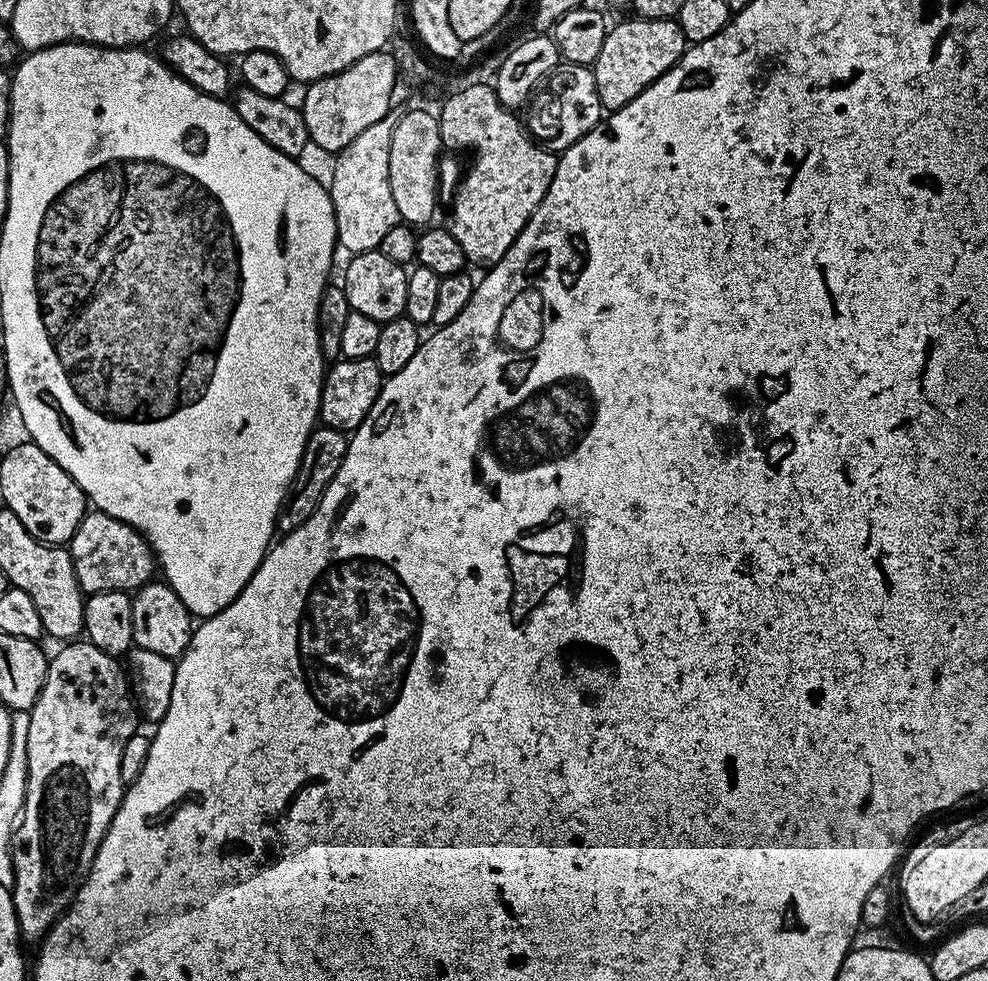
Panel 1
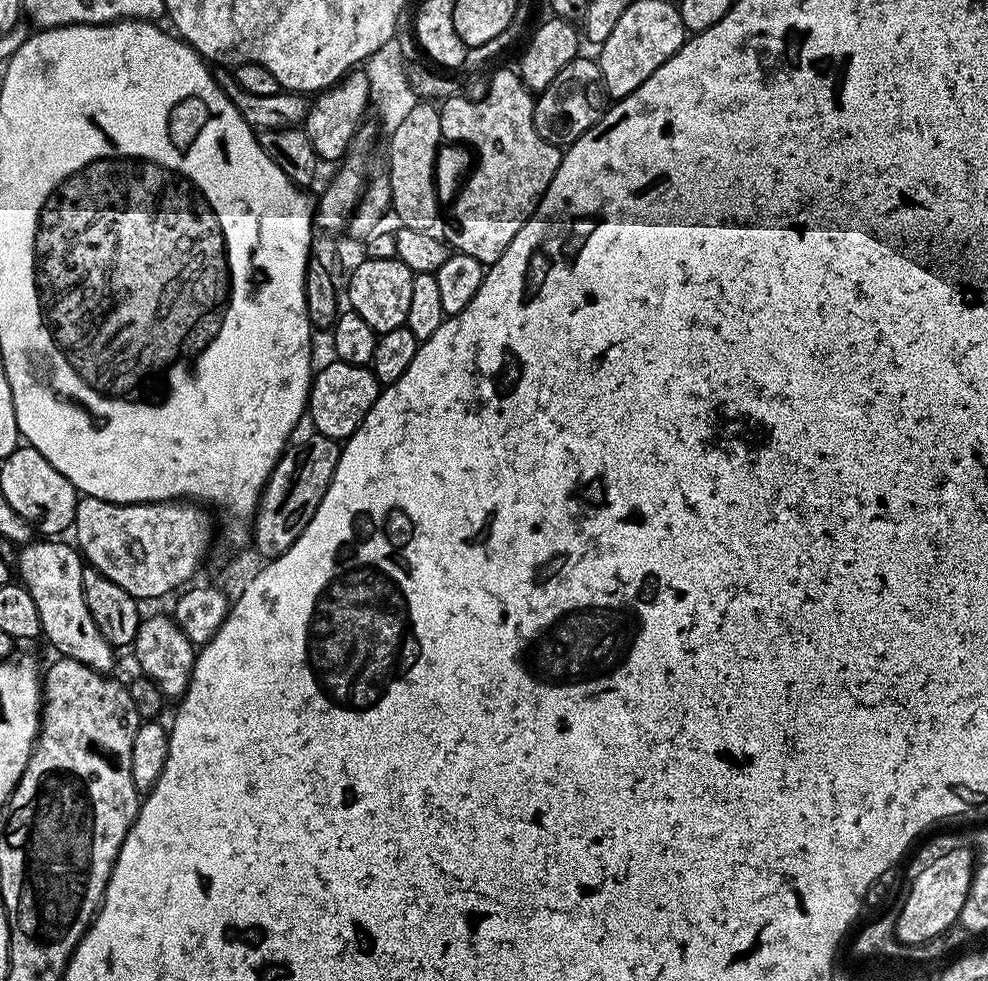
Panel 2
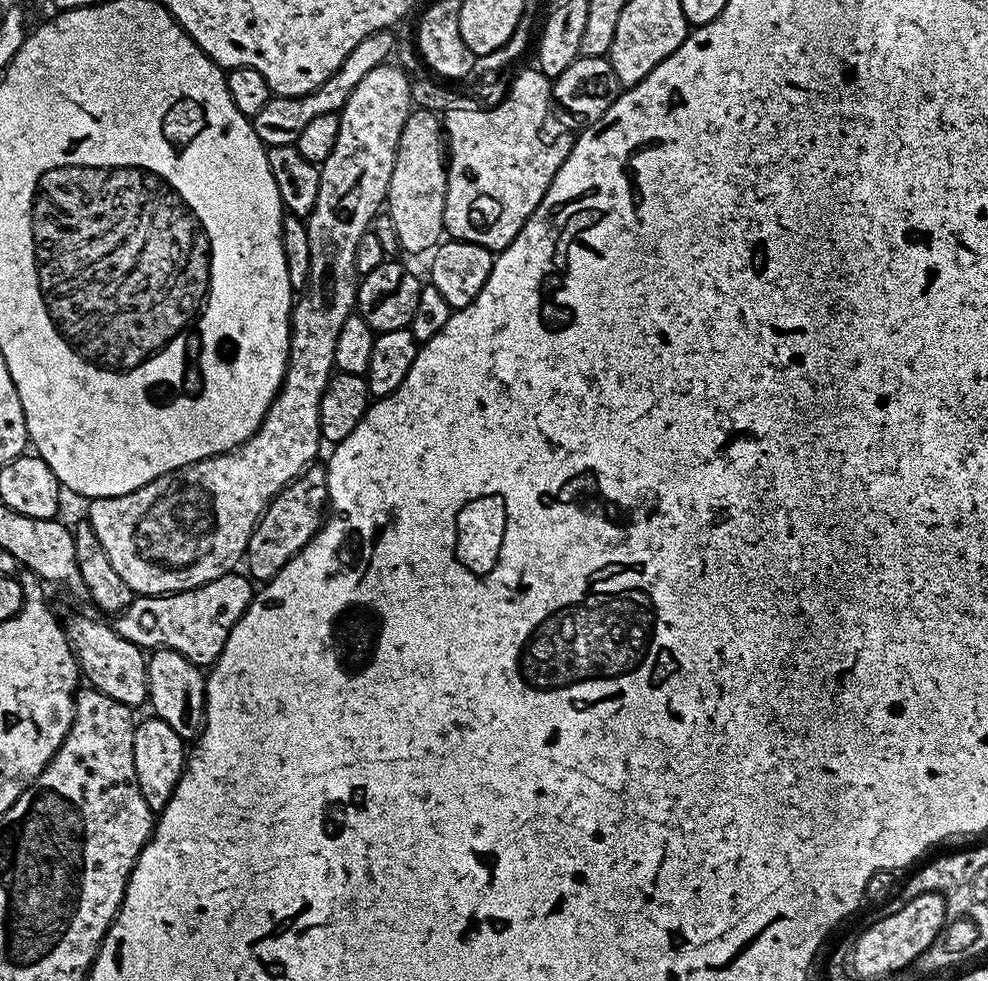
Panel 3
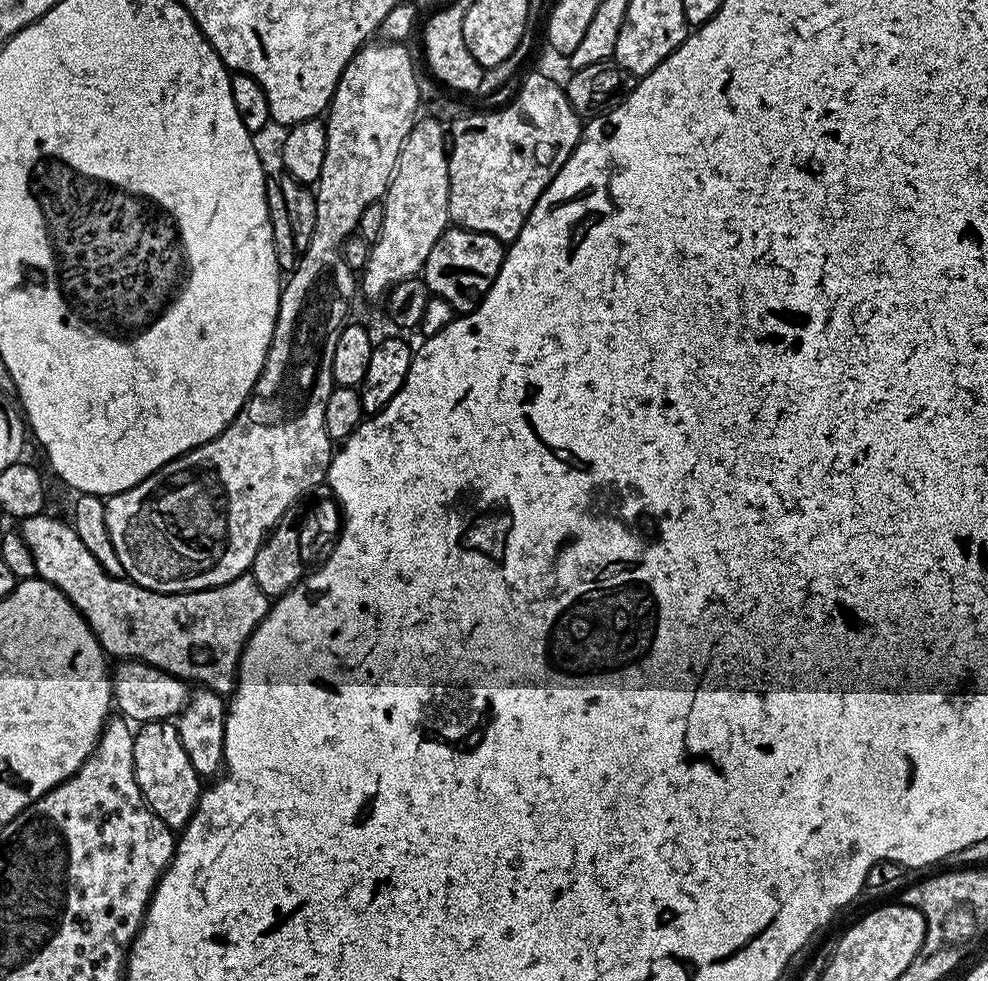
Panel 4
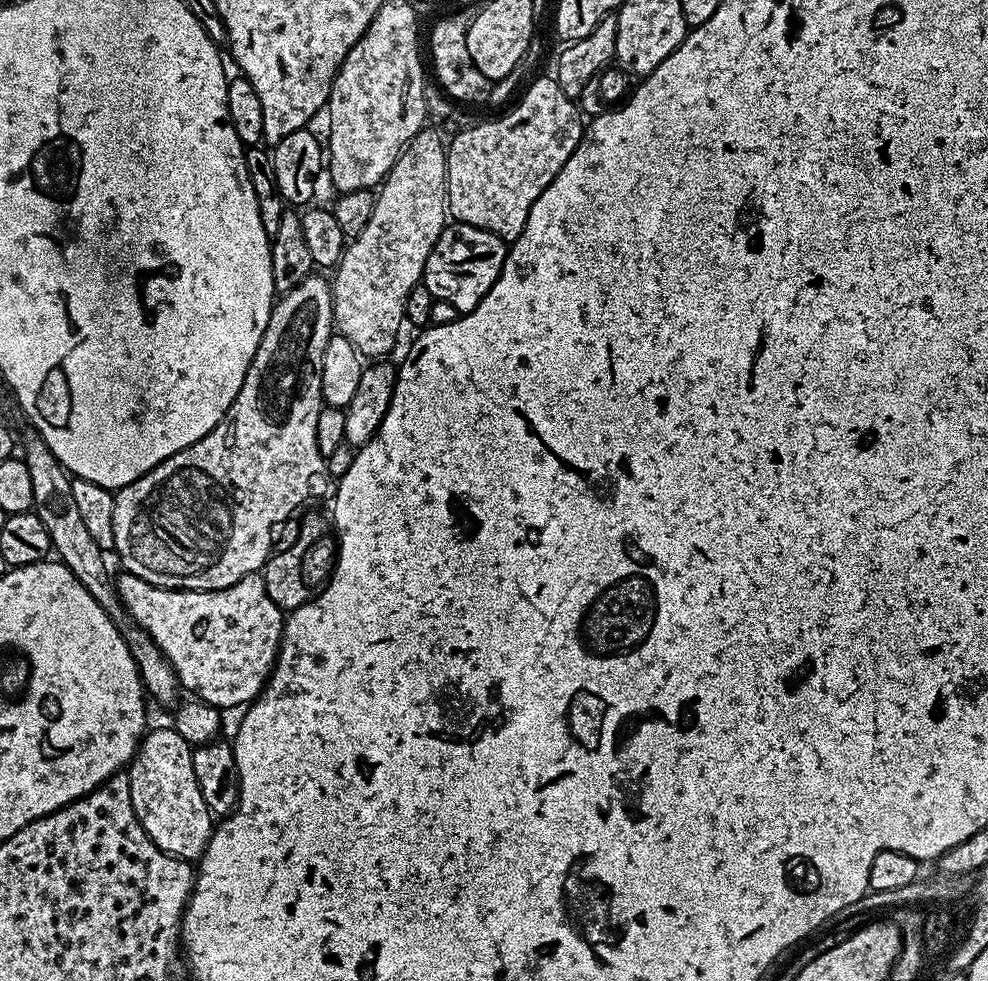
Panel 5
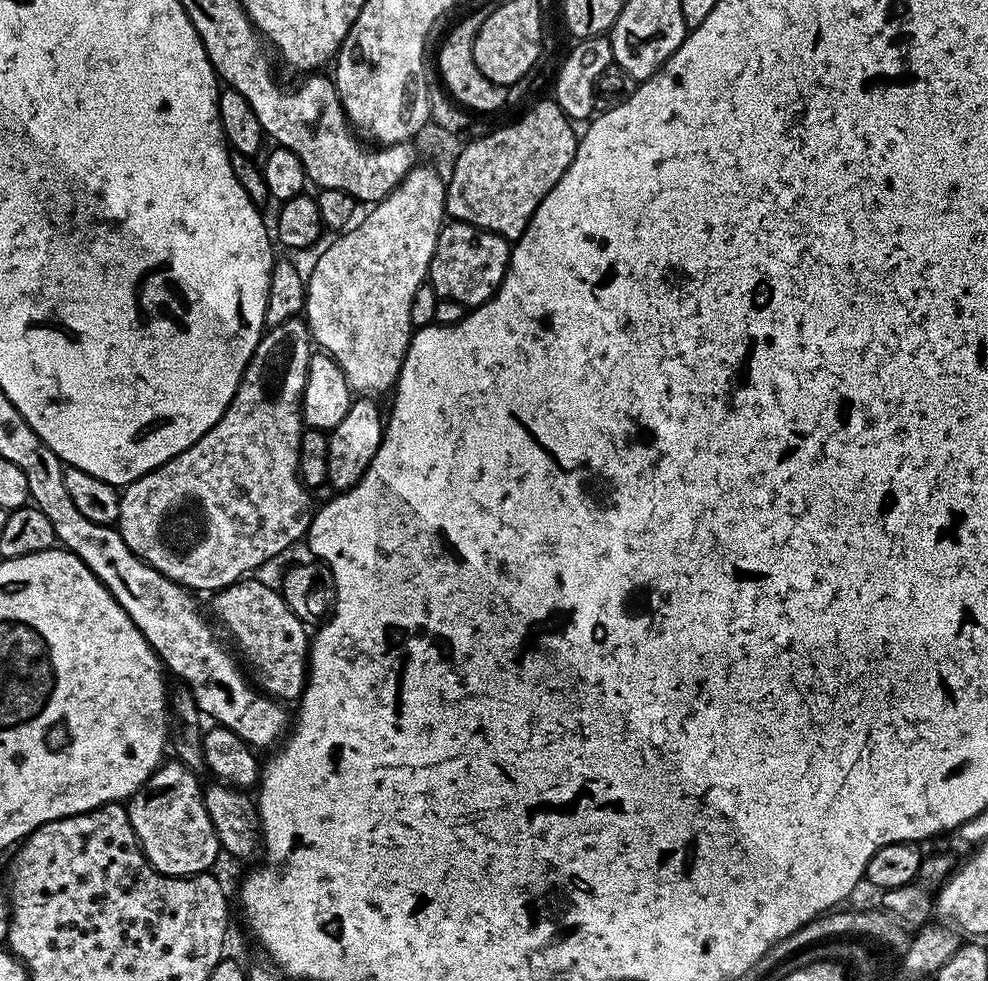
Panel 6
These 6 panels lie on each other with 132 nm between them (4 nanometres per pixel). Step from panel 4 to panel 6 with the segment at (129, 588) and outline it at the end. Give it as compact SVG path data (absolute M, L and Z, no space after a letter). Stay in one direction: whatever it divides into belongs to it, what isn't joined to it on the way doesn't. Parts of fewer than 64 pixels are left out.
M241 578L229 588L221 588L215 593L211 597L211 615L228 627L231 643L250 669L250 679L255 687L274 700L299 701L304 685L308 683L309 629L297 618L294 610L286 606L284 597L273 585L271 588L252 579L256 578Z

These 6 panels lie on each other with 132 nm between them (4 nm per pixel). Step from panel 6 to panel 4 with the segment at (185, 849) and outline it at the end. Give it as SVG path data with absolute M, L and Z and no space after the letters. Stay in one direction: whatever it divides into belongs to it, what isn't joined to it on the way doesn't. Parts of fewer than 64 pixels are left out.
M151 720L149 724L141 724L135 729L134 778L148 809L162 818L168 828L182 830L188 824L200 800L202 778L194 766L190 766L190 758L186 758L186 750L182 750L182 742L178 742L175 723Z

